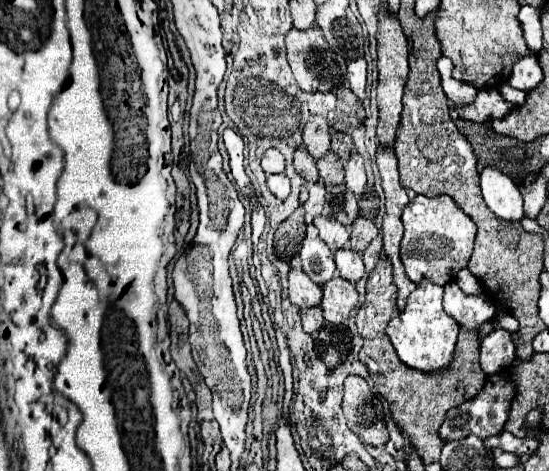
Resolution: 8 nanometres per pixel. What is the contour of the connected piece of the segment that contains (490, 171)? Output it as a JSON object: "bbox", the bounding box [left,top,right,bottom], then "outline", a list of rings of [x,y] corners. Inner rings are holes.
{"bbox":[481,167,523,221],"outline":[[[485,167],[481,173],[481,191],[487,207],[505,221],[523,219],[523,199],[517,185],[495,167]]]}

